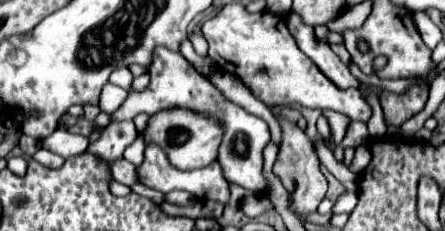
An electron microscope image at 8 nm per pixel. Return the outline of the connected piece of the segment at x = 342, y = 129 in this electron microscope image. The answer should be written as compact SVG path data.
M324 111L324 117L328 119L330 127L332 127L332 135L334 135L334 143L342 143L346 131L348 131L348 125L350 125L350 119L346 119L344 115L338 115L336 111Z

